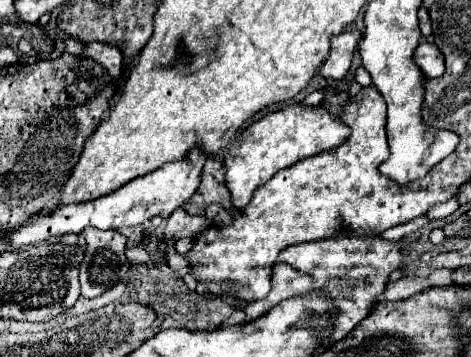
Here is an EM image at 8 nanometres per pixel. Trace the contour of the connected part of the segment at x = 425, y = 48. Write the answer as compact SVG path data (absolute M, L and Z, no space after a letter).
M422 42L414 52L414 62L420 66L426 78L438 78L444 74L444 60L436 44Z

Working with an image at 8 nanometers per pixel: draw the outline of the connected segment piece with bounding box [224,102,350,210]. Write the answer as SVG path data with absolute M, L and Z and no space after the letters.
M290 102L280 110L268 112L260 120L238 131L226 154L226 188L232 194L234 206L240 210L250 200L258 186L268 182L278 170L296 164L302 158L316 156L318 152L340 146L350 136L350 126L334 118L324 106L308 106L304 102Z

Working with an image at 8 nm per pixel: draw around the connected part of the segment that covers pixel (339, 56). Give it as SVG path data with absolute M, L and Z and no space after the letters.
M358 30L342 32L338 36L332 36L330 56L320 68L320 74L326 80L342 80L348 74L354 50L358 46L358 40L360 40L360 32Z

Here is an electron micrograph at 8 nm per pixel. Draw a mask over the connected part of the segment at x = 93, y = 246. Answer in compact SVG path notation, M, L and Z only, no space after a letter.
M84 228L82 238L86 240L86 254L80 262L80 284L82 284L82 298L96 298L102 296L108 288L118 284L122 276L128 272L130 264L124 256L126 250L126 236L116 230L98 230L98 228Z

